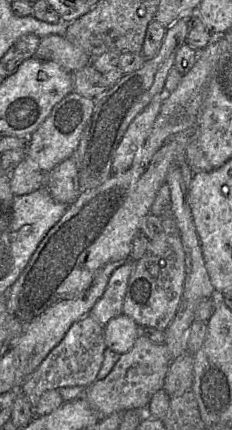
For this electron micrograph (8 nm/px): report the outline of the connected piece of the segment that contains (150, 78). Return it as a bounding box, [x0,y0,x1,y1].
[78,17,189,193]

